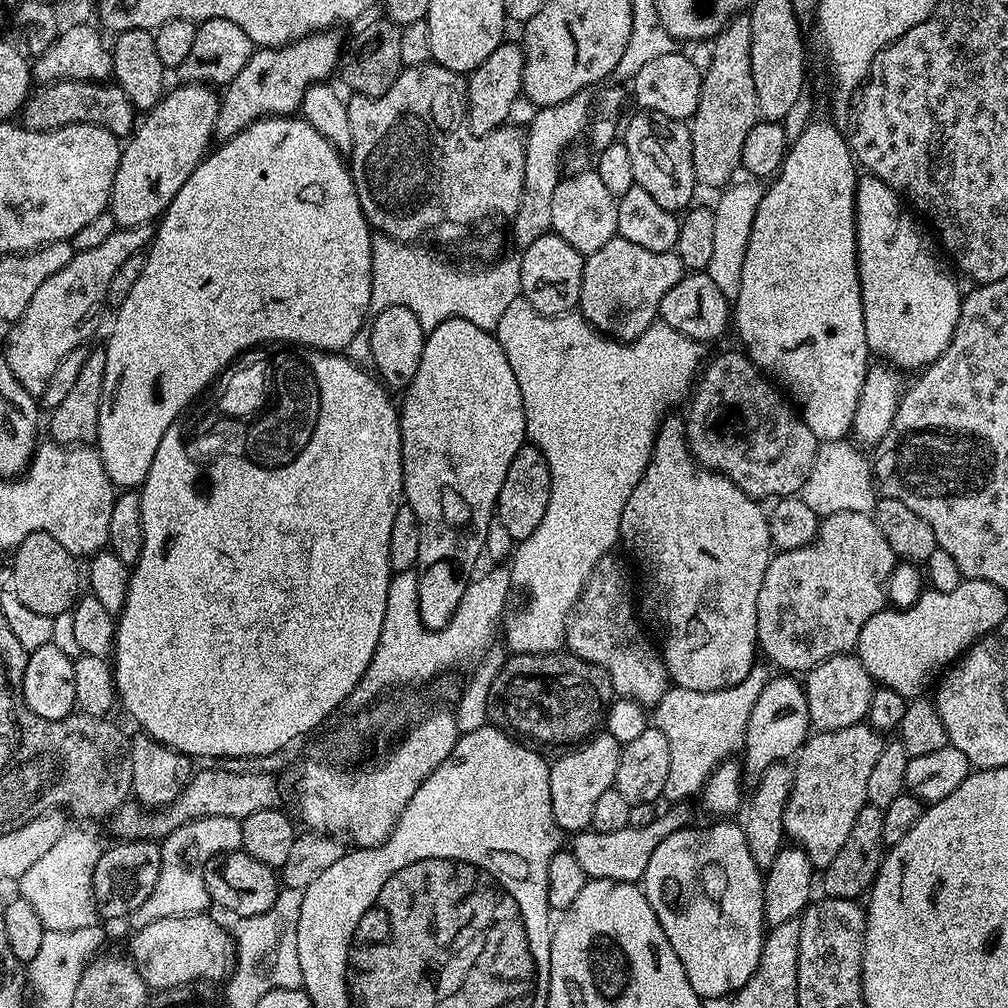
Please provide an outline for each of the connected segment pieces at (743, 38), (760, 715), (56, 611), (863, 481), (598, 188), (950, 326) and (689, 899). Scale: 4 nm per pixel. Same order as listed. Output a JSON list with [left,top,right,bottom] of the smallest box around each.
[[690,14,761,190],[742,674,810,778],[10,532,82,617],[800,440,878,517],[550,170,618,254],[856,174,962,370],[642,818,766,1000]]

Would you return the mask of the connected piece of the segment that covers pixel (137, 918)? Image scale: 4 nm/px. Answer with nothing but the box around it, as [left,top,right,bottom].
[130,816,242,930]

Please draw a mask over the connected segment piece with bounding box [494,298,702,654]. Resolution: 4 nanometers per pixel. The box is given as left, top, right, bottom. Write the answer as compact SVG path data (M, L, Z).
M523 298L510 302L506 314L502 314L502 322L498 322L498 326L494 330L494 335L500 341L502 350L510 362L510 370L514 370L514 378L518 378L518 386L522 390L524 430L527 439L535 444L536 449L546 458L552 479L550 482L550 506L546 506L546 514L542 514L542 522L538 522L538 530L534 530L534 534L530 534L530 538L519 541L515 545L516 553L513 554L512 561L510 561L513 589L517 593L519 591L525 592L528 597L525 598L524 605L512 617L510 617L511 615L507 617L502 628L502 640L508 643L509 649L507 651L512 654L559 652L564 644L564 629L568 623L568 618L572 614L572 609L576 607L590 574L596 569L600 559L609 555L613 551L612 547L618 544L620 540L620 523L622 522L622 510L626 510L626 498L630 498L630 494L634 494L634 486L638 486L638 482L650 462L652 451L656 445L656 436L660 433L660 425L669 415L668 408L674 407L684 395L684 399L689 395L690 389L701 371L700 348L702 348L702 344L701 341L691 340L686 334L682 334L662 322L654 322L645 332L640 333L637 340L627 342L613 340L605 336L604 333L597 332L579 314L540 316L534 310L534 306L530 306L530 302Z

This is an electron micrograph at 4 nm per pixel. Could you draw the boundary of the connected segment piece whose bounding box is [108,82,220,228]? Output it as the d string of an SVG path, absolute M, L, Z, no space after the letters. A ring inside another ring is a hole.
M187 82L179 85L167 93L147 113L148 116L137 123L131 136L127 137L120 153L118 170L114 174L114 186L108 199L108 208L114 214L117 225L122 228L138 226L139 224L151 224L157 218L163 216L165 208L170 206L174 194L182 190L186 178L194 174L194 170L204 159L213 143L216 130L216 119L220 109L220 96L215 87L203 82L189 84Z

